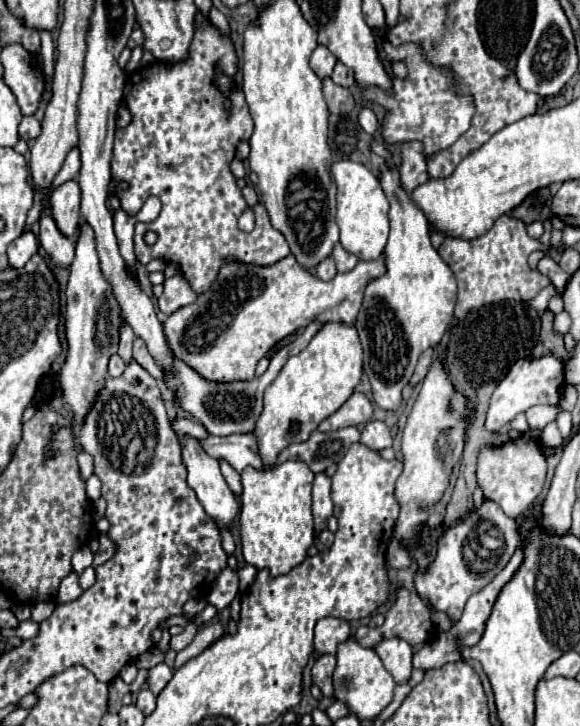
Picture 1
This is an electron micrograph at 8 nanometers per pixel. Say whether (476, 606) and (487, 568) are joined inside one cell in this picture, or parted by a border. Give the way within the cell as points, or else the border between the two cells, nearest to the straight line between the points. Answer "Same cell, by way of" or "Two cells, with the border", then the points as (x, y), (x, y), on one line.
Two cells, with the border (454, 622), (461, 618), (469, 597), (476, 592), (482, 591), (505, 568), (505, 565), (511, 560), (513, 553), (518, 547), (521, 535)

